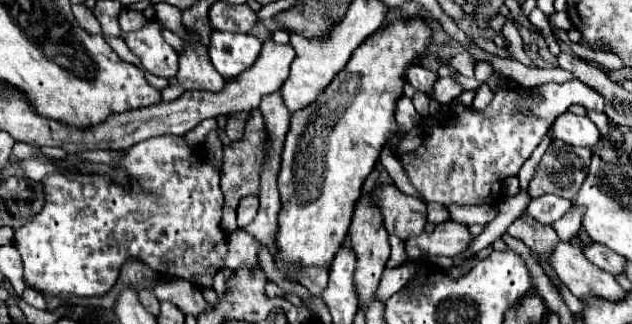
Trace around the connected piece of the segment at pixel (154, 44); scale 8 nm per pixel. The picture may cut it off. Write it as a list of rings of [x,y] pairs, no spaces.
[[[150,20],[144,30],[136,34],[122,34],[128,48],[140,58],[144,68],[150,74],[162,76],[162,78],[174,78],[178,70],[178,54],[176,50],[166,44],[166,40],[160,34],[160,22]]]

